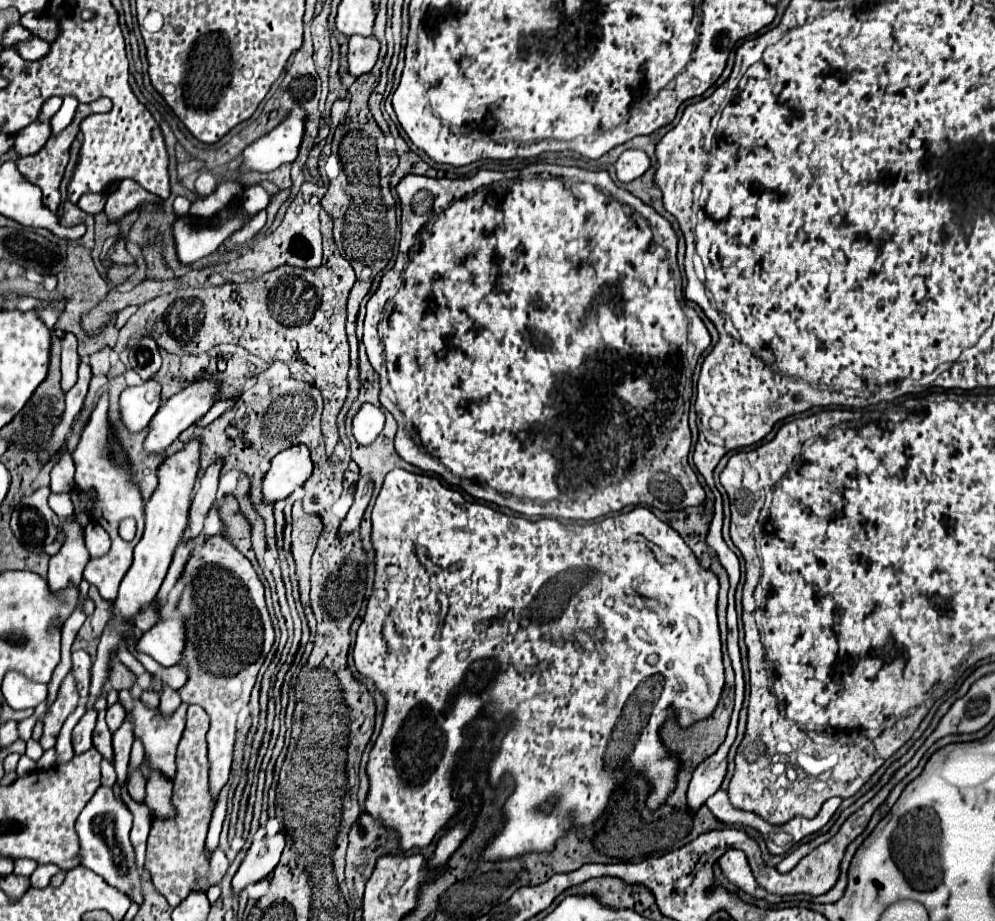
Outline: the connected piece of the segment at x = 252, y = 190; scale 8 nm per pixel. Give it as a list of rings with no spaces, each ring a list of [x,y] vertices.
[[[251,185],[245,189],[243,193],[243,213],[247,213],[247,217],[251,217],[251,213],[257,213],[259,209],[265,209],[269,201],[269,195],[265,193],[265,189],[261,185]]]

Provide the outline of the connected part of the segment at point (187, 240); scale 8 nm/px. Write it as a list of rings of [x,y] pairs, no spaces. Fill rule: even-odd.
[[[177,219],[173,225],[175,251],[181,265],[191,265],[225,241],[241,223],[227,223],[223,227],[191,227],[187,219]]]

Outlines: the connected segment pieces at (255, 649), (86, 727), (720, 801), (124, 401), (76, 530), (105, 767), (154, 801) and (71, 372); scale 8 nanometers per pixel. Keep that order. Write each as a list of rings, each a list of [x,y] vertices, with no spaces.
[[[213,535],[213,537],[207,537],[201,545],[195,545],[189,561],[185,563],[181,581],[185,587],[177,601],[177,611],[185,619],[185,649],[177,665],[187,669],[187,683],[179,689],[179,697],[187,705],[191,703],[201,705],[211,719],[211,727],[207,733],[209,781],[211,781],[211,797],[215,797],[215,805],[217,805],[219,793],[227,785],[229,773],[231,773],[231,753],[233,753],[233,741],[235,741],[237,715],[249,703],[255,677],[265,661],[267,651],[273,645],[275,633],[273,633],[269,611],[265,607],[263,583],[259,575],[255,573],[251,561],[239,549],[235,549],[225,537]]]
[[[191,441],[183,451],[167,457],[163,461],[163,465],[159,467],[159,487],[155,489],[155,493],[151,495],[149,503],[145,505],[145,531],[141,541],[135,545],[135,555],[133,555],[133,565],[131,569],[125,573],[117,599],[113,603],[111,609],[111,619],[99,639],[99,647],[97,647],[97,657],[93,661],[91,667],[91,689],[89,689],[89,701],[85,705],[85,715],[79,719],[79,723],[73,729],[73,749],[75,753],[83,753],[87,749],[93,747],[91,741],[91,733],[95,729],[97,723],[97,711],[95,711],[95,701],[101,697],[105,683],[109,681],[109,673],[111,667],[117,659],[117,651],[121,647],[127,647],[127,641],[133,639],[135,635],[135,623],[133,617],[141,613],[141,609],[145,605],[151,605],[155,601],[155,595],[167,575],[167,569],[171,565],[171,557],[173,551],[187,527],[187,511],[189,511],[189,503],[193,497],[193,485],[197,479],[197,469],[199,469],[199,443]]]
[[[719,789],[715,795],[711,795],[711,799],[705,803],[709,807],[709,811],[723,823],[727,825],[745,825],[745,827],[753,827],[757,829],[763,837],[769,835],[775,827],[767,825],[763,819],[759,819],[755,813],[747,813],[747,811],[739,811],[735,809],[729,799],[727,793],[723,789]]]
[[[149,379],[139,387],[127,387],[119,397],[119,413],[129,433],[143,431],[161,405],[161,387]]]
[[[73,517],[63,519],[61,533],[65,535],[65,543],[57,555],[49,561],[49,585],[53,591],[59,591],[67,585],[79,585],[83,569],[89,561],[89,553],[85,549],[83,527]]]
[[[103,759],[103,761],[101,761],[101,773],[103,773],[101,785],[113,787],[113,785],[115,785],[115,769],[113,769],[113,765],[111,765],[107,759]]]
[[[149,773],[145,803],[151,809],[153,817],[171,817],[171,781],[167,781],[167,777],[159,777],[159,773]]]
[[[63,333],[61,337],[61,373],[63,373],[63,391],[69,391],[77,381],[77,339],[73,333]]]

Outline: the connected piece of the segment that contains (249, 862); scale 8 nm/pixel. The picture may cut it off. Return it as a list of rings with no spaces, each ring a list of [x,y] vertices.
[[[277,833],[271,839],[261,839],[257,843],[253,843],[241,863],[241,867],[237,869],[231,885],[233,885],[233,893],[239,895],[247,885],[261,881],[263,877],[267,877],[275,865],[279,863],[279,857],[283,853],[285,847],[285,835]]]

